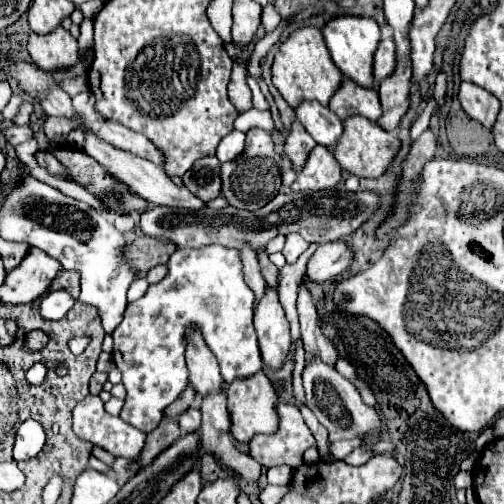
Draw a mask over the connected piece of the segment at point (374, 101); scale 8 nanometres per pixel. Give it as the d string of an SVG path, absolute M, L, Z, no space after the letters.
M344 78L344 82L340 84L340 90L336 90L328 108L340 120L354 116L354 114L360 114L368 120L378 120L382 114L378 92L364 90L364 86L356 86L356 82L348 82L348 78Z

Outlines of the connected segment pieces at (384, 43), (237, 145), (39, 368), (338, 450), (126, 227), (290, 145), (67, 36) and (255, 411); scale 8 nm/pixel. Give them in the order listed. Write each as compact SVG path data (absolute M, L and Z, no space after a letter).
M384 32L382 40L380 40L380 46L376 48L376 70L374 70L374 74L376 74L376 84L378 84L382 78L386 78L386 76L392 74L394 62L396 62L396 60L394 60L394 40L392 40L390 32Z
M230 132L224 140L220 140L220 144L216 148L216 158L220 162L238 158L244 150L244 138L246 138L246 132Z
M42 363L34 364L26 372L26 379L31 385L40 385L46 376L47 369Z
M340 440L340 442L334 442L334 444L330 446L330 452L332 452L334 458L344 460L344 458L354 450L354 448L356 448L354 442L350 442L350 440Z
M119 214L116 215L114 223L117 230L120 230L122 234L126 234L132 230L135 226L135 220L132 218L131 214Z
M292 122L292 128L290 128L290 134L284 142L284 154L286 158L290 158L292 166L296 172L302 170L306 158L308 158L308 152L316 146L316 142L312 142L312 136L304 130L304 126L300 126L300 122Z
M58 26L52 34L30 34L28 52L42 70L66 68L78 60L78 42L68 30Z
M260 370L256 374L252 374L252 378L244 378L244 380L236 380L228 384L228 412L230 412L230 432L238 442L248 444L252 440L254 434L262 432L262 434L272 434L278 428L278 416L276 416L276 392L272 388L272 382L268 380L268 376Z

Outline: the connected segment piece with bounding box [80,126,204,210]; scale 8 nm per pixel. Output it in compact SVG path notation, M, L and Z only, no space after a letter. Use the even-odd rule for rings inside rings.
M80 126L80 130L84 132L84 152L88 152L90 156L94 156L102 166L106 166L116 178L120 178L122 182L126 182L136 194L140 194L142 198L146 198L150 204L154 206L174 206L174 208L188 208L188 210L200 210L204 208L204 202L200 198L196 198L188 188L184 186L176 186L168 174L164 172L164 168L148 162L146 158L140 158L132 152L124 152L118 148L112 148L112 144L102 142L102 138L96 138L96 134L90 134L90 130L86 126Z

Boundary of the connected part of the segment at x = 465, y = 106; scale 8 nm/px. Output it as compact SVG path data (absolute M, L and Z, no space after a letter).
M462 82L459 87L458 100L462 110L480 122L486 128L492 128L496 114L500 110L500 102L494 94L490 94L484 88L478 88L472 82Z

